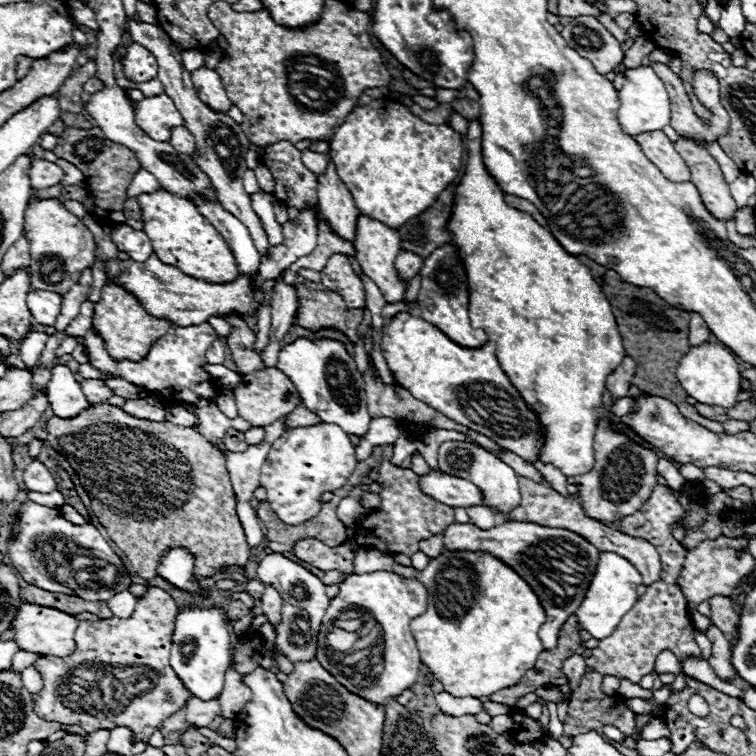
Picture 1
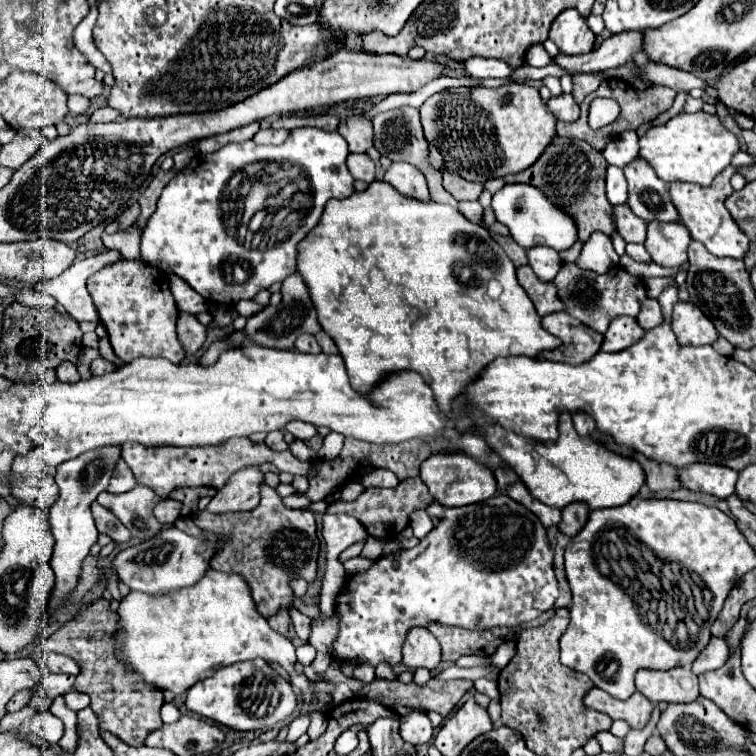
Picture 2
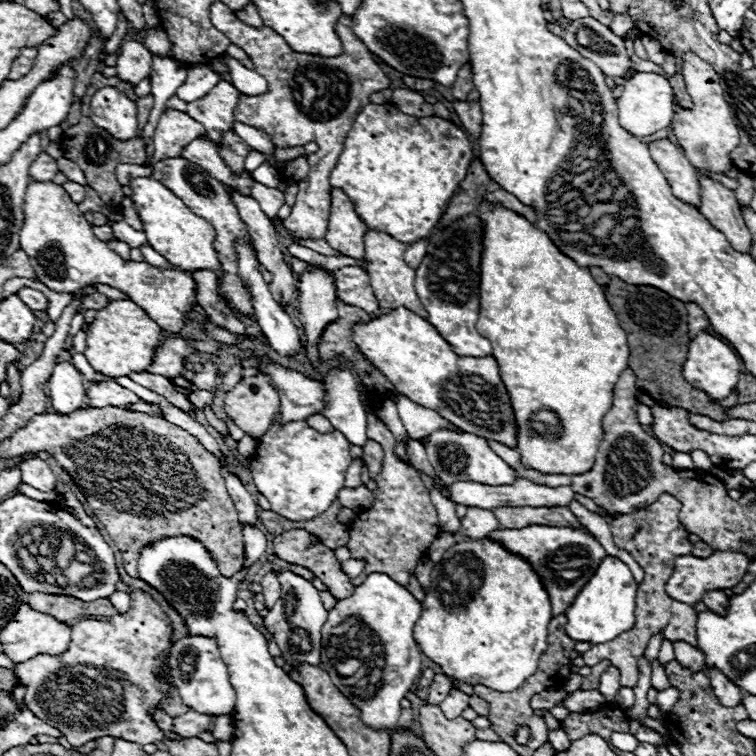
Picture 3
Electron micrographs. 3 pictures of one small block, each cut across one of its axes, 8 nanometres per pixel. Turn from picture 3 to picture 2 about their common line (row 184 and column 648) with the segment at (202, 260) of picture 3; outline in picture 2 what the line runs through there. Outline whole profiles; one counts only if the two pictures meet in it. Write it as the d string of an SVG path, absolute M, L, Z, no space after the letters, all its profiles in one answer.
M682 112L668 124L646 130L646 134L640 138L638 156L644 158L664 182L694 182L700 186L710 186L714 176L730 164L738 150L740 146L736 136L724 128L718 116L710 116L706 112Z

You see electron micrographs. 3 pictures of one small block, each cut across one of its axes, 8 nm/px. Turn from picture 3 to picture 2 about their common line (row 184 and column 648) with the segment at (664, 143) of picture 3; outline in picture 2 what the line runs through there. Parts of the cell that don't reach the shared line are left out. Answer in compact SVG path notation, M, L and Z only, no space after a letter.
M672 668L668 672L640 670L636 674L636 690L642 692L650 702L668 702L668 704L688 704L700 696L698 676L690 668Z

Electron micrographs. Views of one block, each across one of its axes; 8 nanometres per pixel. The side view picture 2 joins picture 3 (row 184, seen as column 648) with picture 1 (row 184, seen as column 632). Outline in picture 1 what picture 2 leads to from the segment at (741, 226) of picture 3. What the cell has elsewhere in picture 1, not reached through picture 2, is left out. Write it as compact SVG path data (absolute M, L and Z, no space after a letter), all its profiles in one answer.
M680 138L676 142L676 150L688 164L692 172L692 182L698 188L706 210L718 220L734 220L736 202L730 194L724 174L720 172L716 160L708 154L708 150L688 138Z

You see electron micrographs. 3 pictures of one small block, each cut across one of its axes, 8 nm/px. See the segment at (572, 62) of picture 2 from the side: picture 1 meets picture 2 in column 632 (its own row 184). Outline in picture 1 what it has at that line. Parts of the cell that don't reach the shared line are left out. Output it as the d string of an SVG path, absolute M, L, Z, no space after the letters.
M34 160L32 168L30 168L30 180L32 180L32 188L40 190L40 188L50 188L54 184L60 184L64 178L64 172L60 166L56 166L54 162L48 160Z

